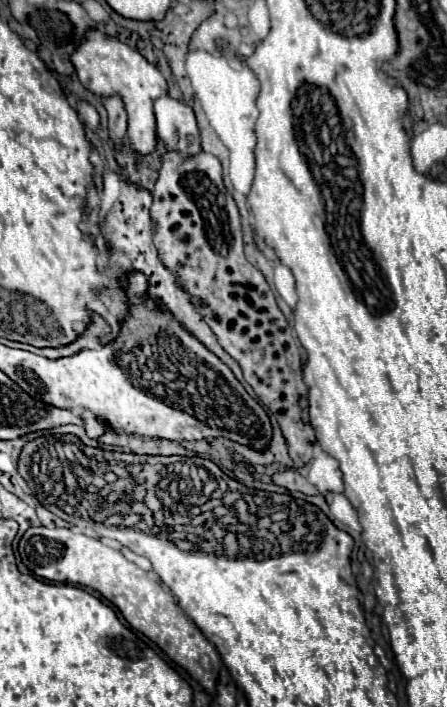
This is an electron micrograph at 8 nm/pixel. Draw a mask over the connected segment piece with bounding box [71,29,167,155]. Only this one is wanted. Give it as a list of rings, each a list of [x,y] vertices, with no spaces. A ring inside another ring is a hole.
[[[97,29],[87,31],[85,41],[73,53],[71,61],[73,61],[77,77],[85,89],[89,89],[91,93],[95,93],[103,99],[113,97],[113,95],[121,97],[125,111],[129,115],[129,125],[131,125],[127,129],[127,139],[129,139],[131,151],[137,155],[153,153],[157,147],[157,127],[155,127],[153,103],[161,95],[167,95],[167,81],[161,75],[161,71],[155,65],[151,65],[139,51],[131,49],[129,45],[125,45],[117,39],[103,35]]]

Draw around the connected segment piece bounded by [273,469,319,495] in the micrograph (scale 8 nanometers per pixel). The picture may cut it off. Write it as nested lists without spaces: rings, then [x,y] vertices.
[[[285,469],[285,473],[275,473],[273,475],[273,481],[289,491],[301,491],[301,493],[307,493],[307,495],[317,495],[319,491],[315,489],[315,485],[311,485],[299,471],[293,471],[293,469]]]

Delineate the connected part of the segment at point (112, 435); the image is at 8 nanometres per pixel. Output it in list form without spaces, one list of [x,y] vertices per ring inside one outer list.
[[[109,430],[105,435],[98,438],[99,443],[111,446],[123,447],[129,442],[127,434],[119,434],[113,430]]]

